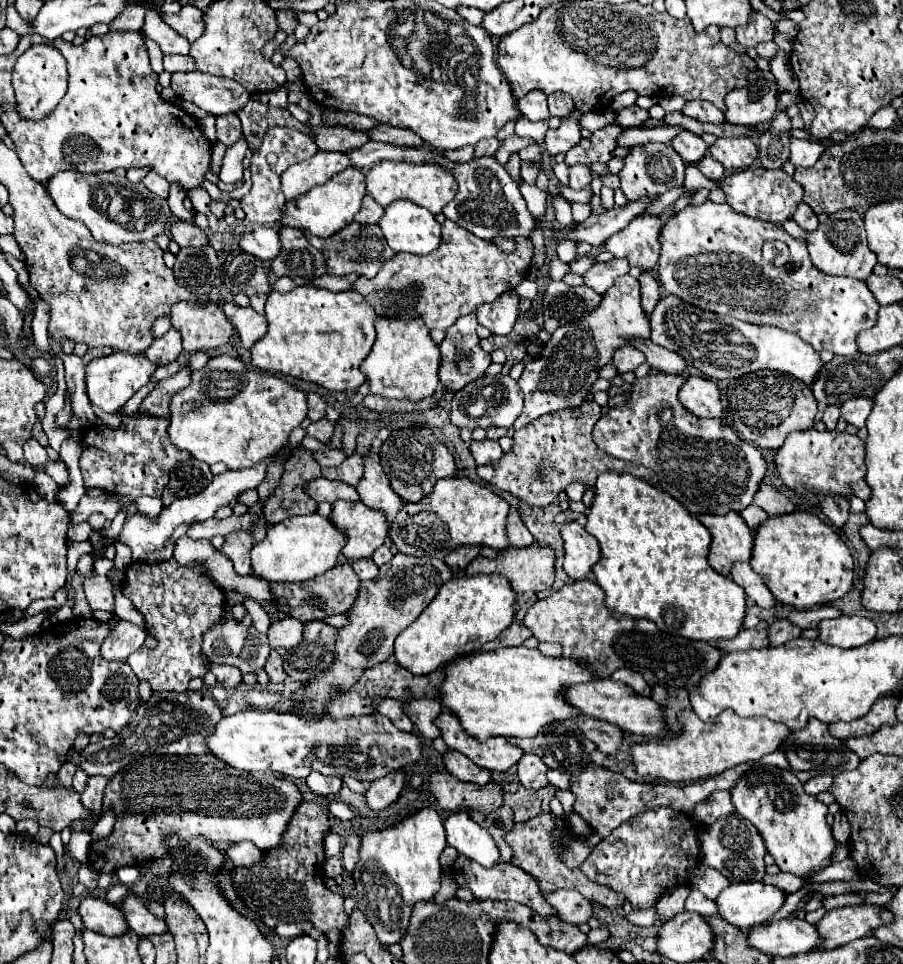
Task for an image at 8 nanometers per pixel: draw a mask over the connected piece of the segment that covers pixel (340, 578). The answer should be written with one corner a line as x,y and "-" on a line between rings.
348,561
332,567
332,571
326,571
316,579
308,579
308,583
270,583
276,607
280,607
280,611
284,611
288,617
294,617
302,623
324,619
326,615
346,613
352,607
352,601
356,599
358,585
360,585
360,579
356,577

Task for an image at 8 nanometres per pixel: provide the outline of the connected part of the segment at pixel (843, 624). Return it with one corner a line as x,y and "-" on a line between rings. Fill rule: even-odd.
840,615
836,619
826,619
818,623
818,637
822,643
836,647
860,647
876,637
876,625
866,617

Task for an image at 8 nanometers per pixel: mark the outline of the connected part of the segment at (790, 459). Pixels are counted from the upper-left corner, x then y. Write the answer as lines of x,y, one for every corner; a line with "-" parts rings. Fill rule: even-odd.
794,431
778,449
776,467
780,473
780,481
794,491
830,491
850,497
852,493
848,485
864,479
864,441
860,441
858,435
850,435
846,431

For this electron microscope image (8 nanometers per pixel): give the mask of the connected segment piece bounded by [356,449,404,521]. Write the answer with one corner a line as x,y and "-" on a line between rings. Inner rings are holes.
374,449
364,455
364,475
356,485
360,501
372,509
380,509
386,513
386,519
392,521
398,511
404,507
400,495
396,495
390,487
390,481
380,465
380,457

